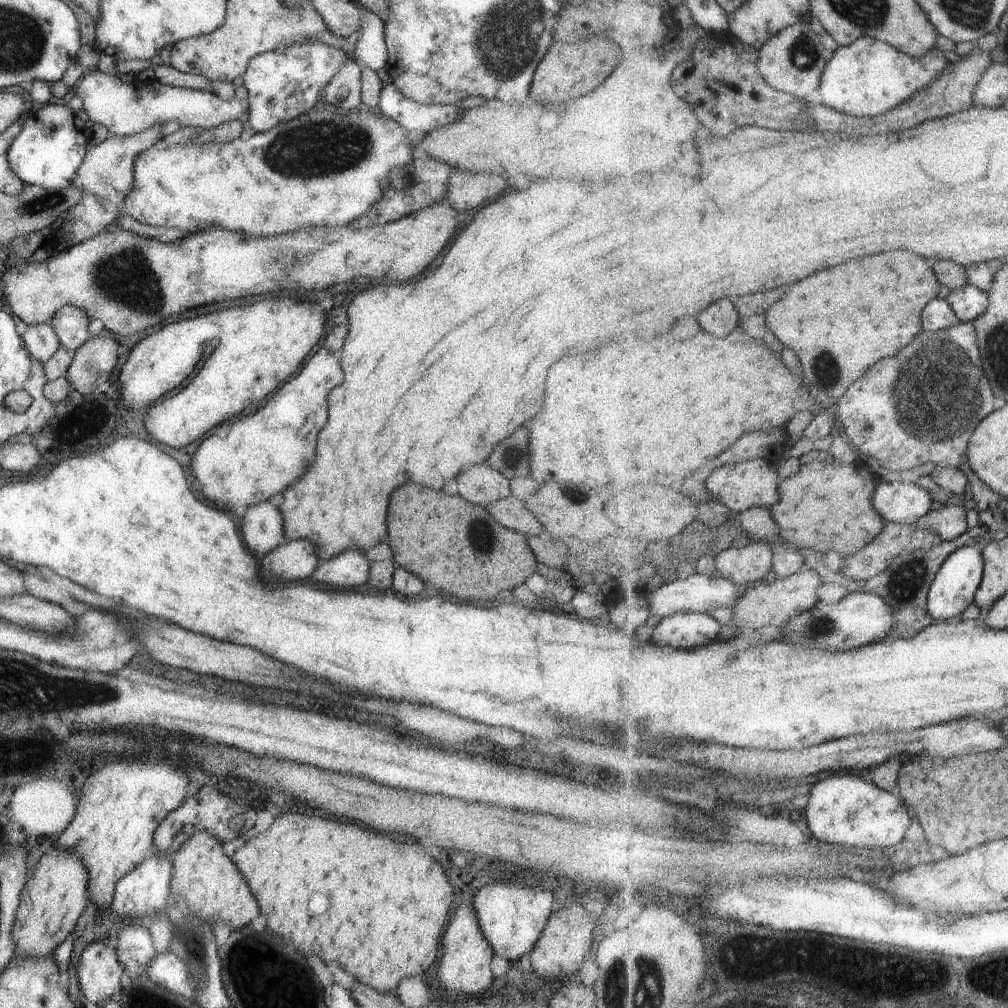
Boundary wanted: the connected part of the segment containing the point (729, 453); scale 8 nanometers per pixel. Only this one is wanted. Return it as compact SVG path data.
M775 428L771 433L747 432L743 438L739 438L733 446L718 457L719 467L769 456L773 445L777 446L785 442L787 436L783 428Z

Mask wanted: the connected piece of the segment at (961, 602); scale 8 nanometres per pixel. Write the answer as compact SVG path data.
M979 544L961 547L953 552L935 577L928 598L928 611L935 620L949 620L959 618L973 602L985 574L985 558L983 558L983 547Z

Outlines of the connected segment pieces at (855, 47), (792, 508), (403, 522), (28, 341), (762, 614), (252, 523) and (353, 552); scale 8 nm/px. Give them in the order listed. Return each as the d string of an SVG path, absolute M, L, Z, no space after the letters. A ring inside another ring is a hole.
M861 37L849 46L839 46L827 61L819 101L852 117L876 117L897 108L919 89L930 85L949 63L946 53L935 48L925 56L912 57L885 41Z
M812 461L803 465L800 472L780 481L781 500L769 510L781 529L780 536L787 542L795 544L799 550L827 554L834 550L844 557L861 552L873 538L883 530L883 520L875 512L871 498L875 494L880 479L861 461L855 464L831 464Z
M403 484L393 490L387 504L386 532L396 565L419 576L425 582L423 586L443 590L459 600L491 600L495 592L507 592L536 572L536 558L524 535L497 524L485 506L467 502L457 494L446 495L441 489L433 492L423 486Z
M51 323L33 324L20 336L25 344L25 350L31 358L45 363L60 348L59 340L53 331Z
M805 568L800 573L786 579L777 579L774 583L761 582L748 586L747 592L732 606L733 622L737 622L740 628L759 630L767 626L777 626L782 631L795 616L803 614L806 610L815 608L821 601L819 588L823 586L823 578L819 572Z
M262 501L247 507L241 518L241 538L255 558L268 554L285 541L283 516L277 506Z
M357 546L347 548L321 562L317 574L311 574L309 578L319 584L329 584L337 588L364 588L371 566L371 560L364 554L366 551L359 550Z

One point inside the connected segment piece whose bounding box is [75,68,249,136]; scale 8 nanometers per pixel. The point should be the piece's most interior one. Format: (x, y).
(124, 106)

